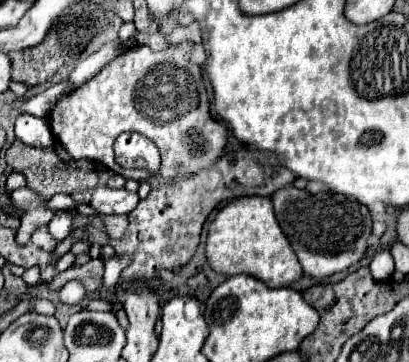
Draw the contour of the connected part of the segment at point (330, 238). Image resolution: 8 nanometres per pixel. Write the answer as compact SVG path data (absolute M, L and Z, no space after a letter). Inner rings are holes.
M286 186L276 190L272 196L276 220L286 234L290 246L294 248L306 274L314 278L326 278L334 272L342 272L356 264L366 248L372 234L372 218L366 206L354 202L354 198L342 198L342 194L310 194L306 188Z

